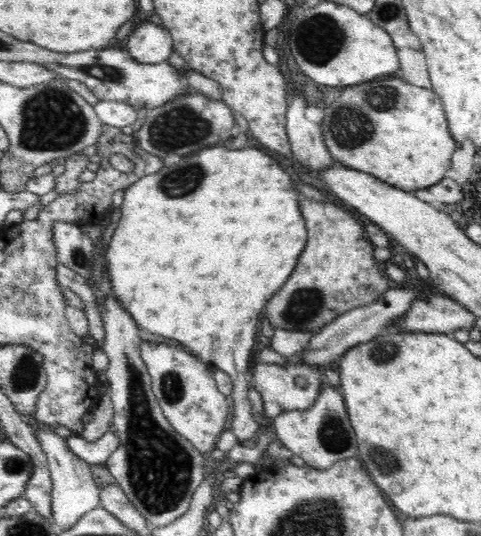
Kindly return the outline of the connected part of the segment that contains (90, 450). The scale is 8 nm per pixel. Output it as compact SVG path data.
M112 431L102 434L96 442L88 442L80 433L64 439L66 439L64 443L68 443L68 447L77 457L90 464L105 465L110 454L120 446L120 439Z

